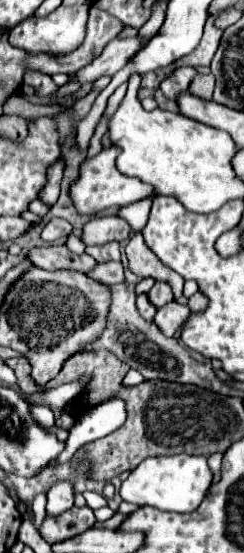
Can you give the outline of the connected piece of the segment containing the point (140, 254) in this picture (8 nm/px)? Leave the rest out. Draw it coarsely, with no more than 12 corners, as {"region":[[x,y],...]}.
{"region":[[136,232],[126,246],[128,268],[140,278],[170,284],[178,298],[184,278],[158,264]]}

